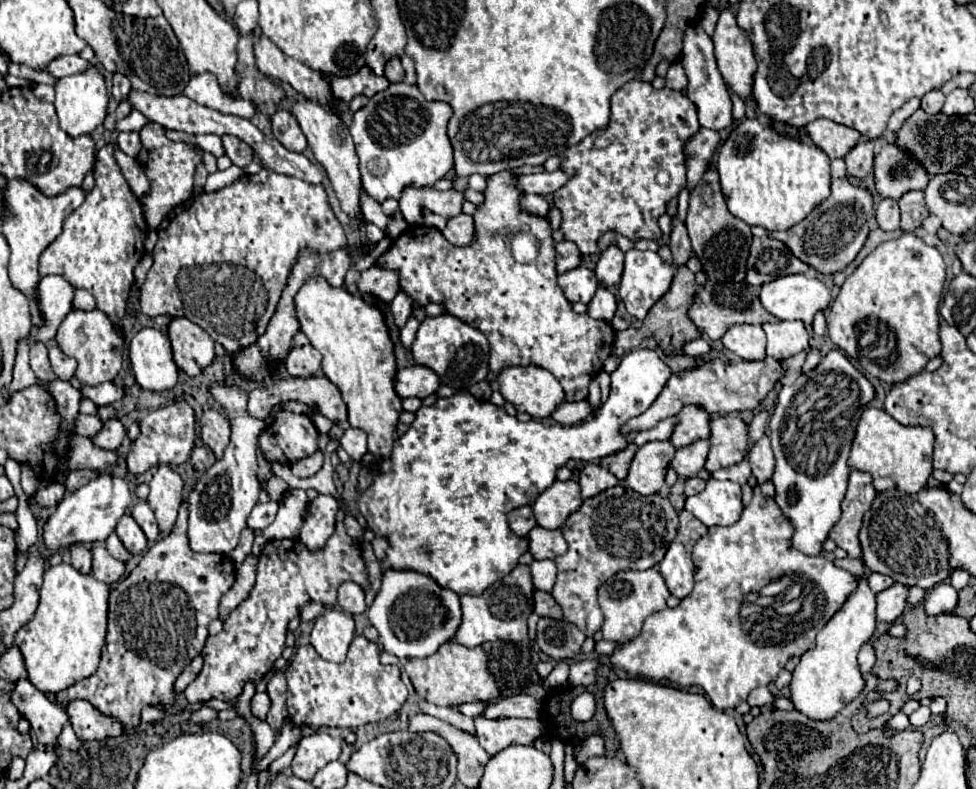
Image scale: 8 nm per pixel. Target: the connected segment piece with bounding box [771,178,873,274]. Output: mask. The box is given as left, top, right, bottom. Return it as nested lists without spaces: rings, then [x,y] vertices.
[[[839,178],[831,180],[831,196],[825,202],[821,202],[805,220],[783,232],[771,232],[771,238],[785,242],[799,260],[807,262],[817,272],[833,274],[843,270],[847,264],[855,260],[869,234],[867,222],[873,222],[871,218],[873,218],[873,196],[867,190],[847,182],[847,178]]]

